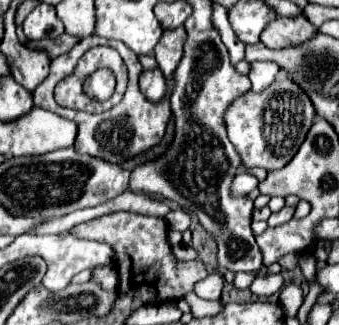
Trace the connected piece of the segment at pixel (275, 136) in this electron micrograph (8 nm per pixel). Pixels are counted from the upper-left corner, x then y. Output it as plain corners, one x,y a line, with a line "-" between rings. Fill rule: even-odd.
285,74
279,80
263,90
263,94
249,92
231,104
225,116
225,124
229,130
229,140
235,144
243,166
247,168
263,168
267,172
281,170
283,164
289,164
299,146
303,144
311,124
315,120
315,110
311,108
311,100
307,94
297,88

